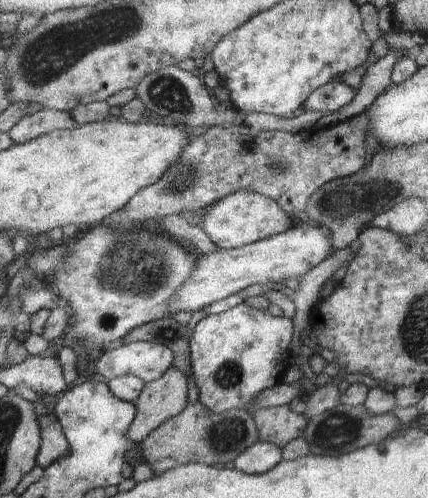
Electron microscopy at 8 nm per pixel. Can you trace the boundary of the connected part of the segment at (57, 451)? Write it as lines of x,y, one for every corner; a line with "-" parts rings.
55,413
39,416
43,433
43,444
39,455
39,466
48,469
62,457
70,455
70,440

